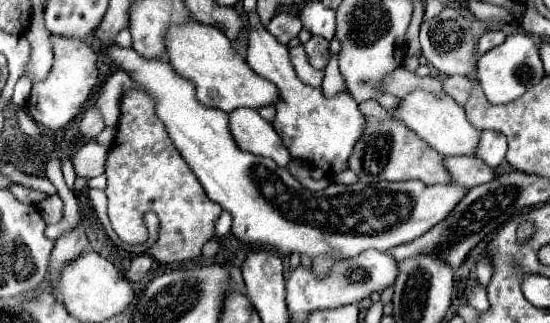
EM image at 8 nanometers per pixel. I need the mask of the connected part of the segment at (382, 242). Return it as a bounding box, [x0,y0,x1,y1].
[107,46,467,258]

